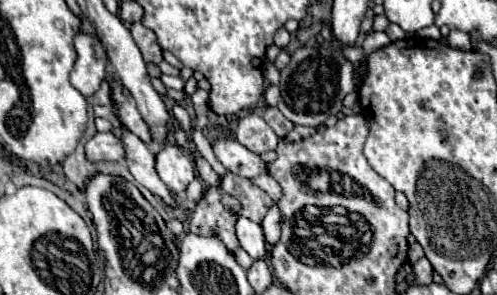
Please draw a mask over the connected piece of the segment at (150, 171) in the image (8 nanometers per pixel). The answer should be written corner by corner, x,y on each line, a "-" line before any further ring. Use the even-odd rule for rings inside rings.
121,125
121,141
125,145
125,161
135,181
145,185
153,195
159,195
167,205
175,205
173,195
155,171
155,155
147,149
139,137
135,137
125,125

